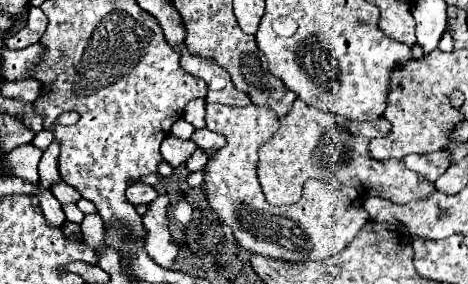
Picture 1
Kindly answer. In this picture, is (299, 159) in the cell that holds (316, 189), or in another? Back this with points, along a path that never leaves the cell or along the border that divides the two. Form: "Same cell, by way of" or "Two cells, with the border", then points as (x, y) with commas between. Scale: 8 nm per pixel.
Two cells, with the border (280, 206), (298, 203), (303, 194), (304, 182), (310, 178), (325, 181), (336, 179), (338, 182), (356, 190)

